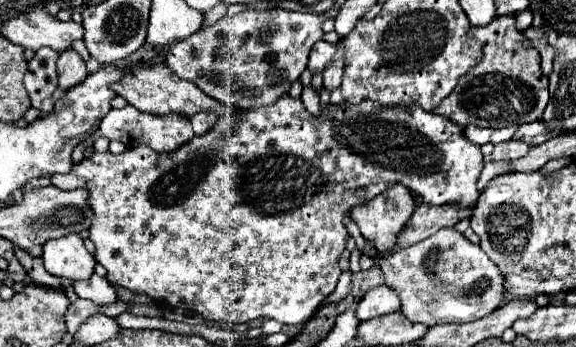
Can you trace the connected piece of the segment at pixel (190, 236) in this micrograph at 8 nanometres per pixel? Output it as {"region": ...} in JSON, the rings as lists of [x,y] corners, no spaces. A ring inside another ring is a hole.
{"region":[[[288,95],[284,99],[278,99],[272,107],[260,107],[256,111],[240,111],[234,109],[232,115],[222,115],[218,119],[218,125],[208,131],[208,135],[194,137],[192,143],[186,143],[176,151],[176,155],[156,155],[148,147],[130,147],[122,155],[108,153],[92,153],[92,157],[84,157],[80,163],[72,167],[66,175],[52,175],[52,185],[58,189],[76,189],[86,187],[90,191],[88,203],[92,211],[96,213],[92,227],[90,227],[90,239],[96,245],[96,261],[106,267],[108,275],[106,279],[112,285],[126,287],[134,293],[148,295],[156,305],[160,307],[182,307],[192,313],[200,313],[206,319],[212,321],[224,321],[224,323],[246,323],[250,319],[274,319],[282,325],[300,325],[306,323],[316,309],[324,303],[324,299],[336,289],[336,281],[340,277],[338,259],[342,253],[344,239],[348,237],[346,227],[342,225],[342,217],[348,215],[350,207],[362,203],[362,195],[366,199],[372,199],[382,189],[386,189],[390,183],[402,183],[412,193],[418,195],[420,201],[426,205],[458,205],[460,209],[474,209],[478,199],[476,181],[482,173],[484,161],[480,147],[466,141],[462,137],[460,127],[448,123],[442,115],[436,115],[432,111],[404,111],[394,107],[380,107],[380,103],[364,101],[360,107],[344,107],[344,105],[328,105],[328,109],[322,109],[320,117],[312,117],[302,101],[294,101]]]}

